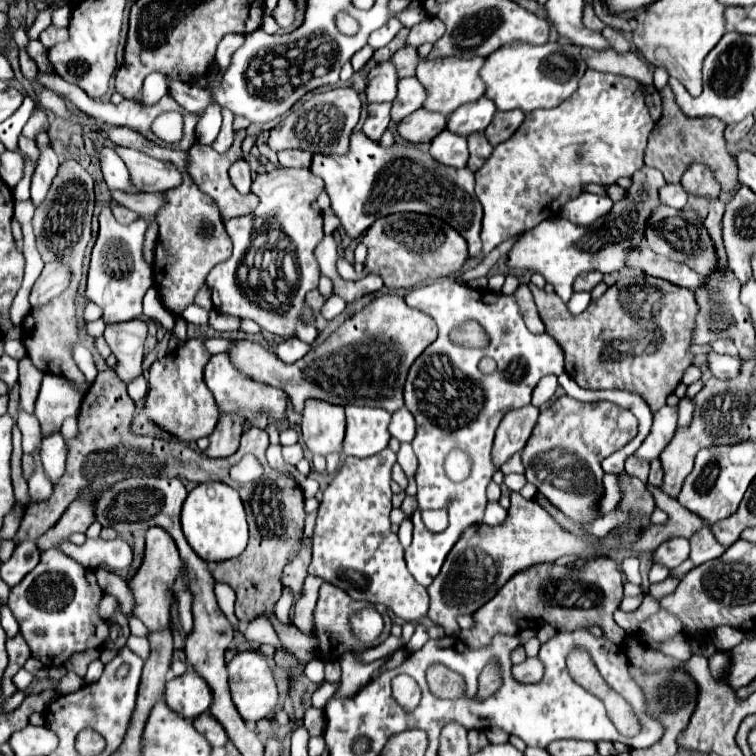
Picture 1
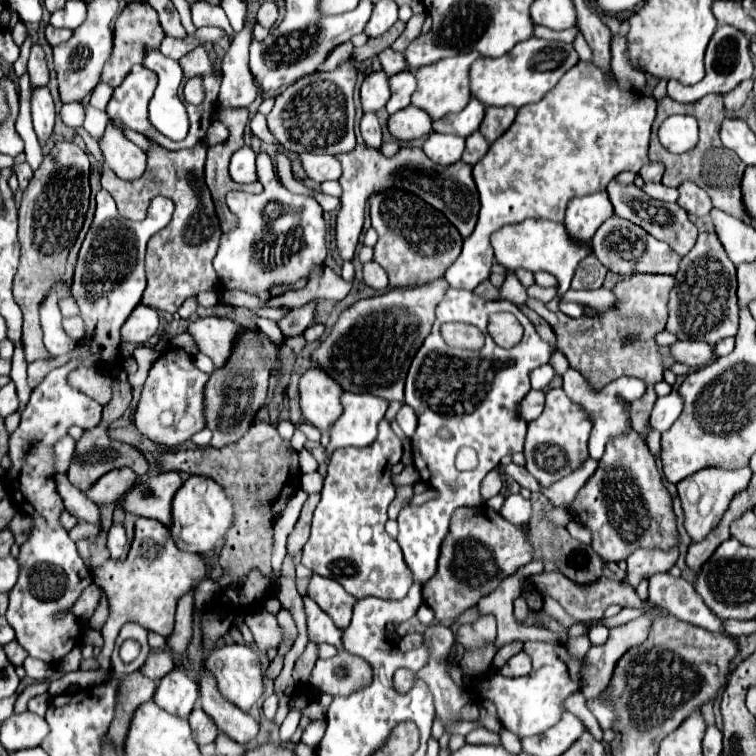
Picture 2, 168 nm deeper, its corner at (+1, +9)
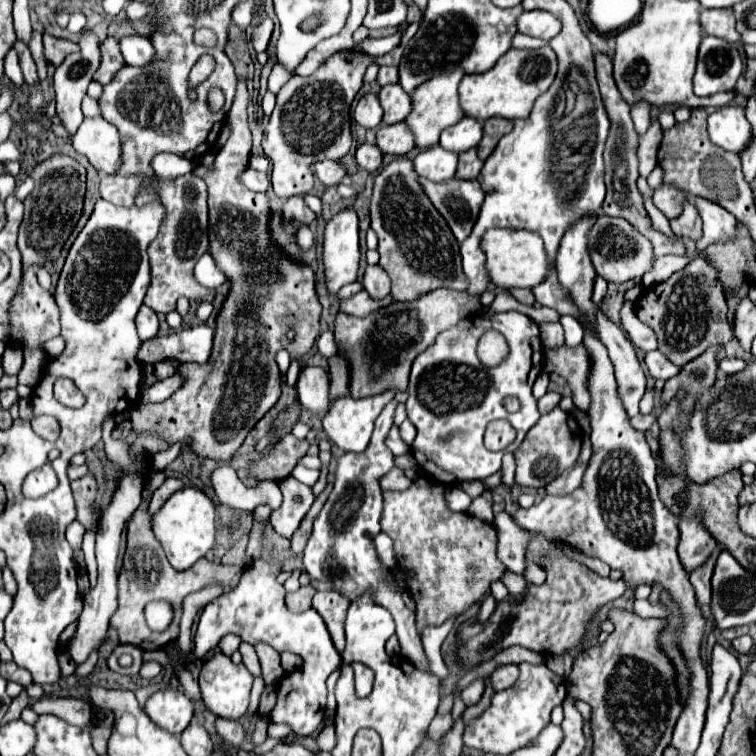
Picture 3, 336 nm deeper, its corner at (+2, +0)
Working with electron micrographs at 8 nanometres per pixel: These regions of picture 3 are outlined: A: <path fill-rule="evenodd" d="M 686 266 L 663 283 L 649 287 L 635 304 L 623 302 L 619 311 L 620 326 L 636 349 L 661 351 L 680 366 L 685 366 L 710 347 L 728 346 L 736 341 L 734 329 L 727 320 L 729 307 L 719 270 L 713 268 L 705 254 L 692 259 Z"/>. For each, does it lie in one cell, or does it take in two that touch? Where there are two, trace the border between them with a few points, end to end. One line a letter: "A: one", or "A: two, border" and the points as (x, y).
A: two, border (635, 303), (635, 314), (655, 334), (658, 349)

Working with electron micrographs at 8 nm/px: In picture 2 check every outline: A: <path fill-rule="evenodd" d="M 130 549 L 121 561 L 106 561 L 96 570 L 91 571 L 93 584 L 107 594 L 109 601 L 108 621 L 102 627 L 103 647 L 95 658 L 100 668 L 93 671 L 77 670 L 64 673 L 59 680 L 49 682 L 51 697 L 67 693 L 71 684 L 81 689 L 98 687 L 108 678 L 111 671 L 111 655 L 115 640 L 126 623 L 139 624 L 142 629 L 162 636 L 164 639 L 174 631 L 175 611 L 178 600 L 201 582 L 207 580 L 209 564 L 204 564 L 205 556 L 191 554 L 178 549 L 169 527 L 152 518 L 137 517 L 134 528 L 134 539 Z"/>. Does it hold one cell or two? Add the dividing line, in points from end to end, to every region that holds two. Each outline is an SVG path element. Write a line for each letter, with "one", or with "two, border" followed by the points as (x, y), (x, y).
A: one

